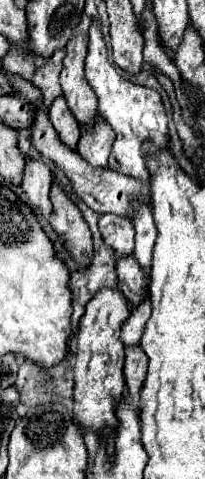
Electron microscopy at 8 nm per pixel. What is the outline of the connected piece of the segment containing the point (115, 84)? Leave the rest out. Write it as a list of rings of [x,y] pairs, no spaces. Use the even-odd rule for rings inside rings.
[[[93,19],[93,25],[89,29],[89,55],[85,59],[85,77],[99,97],[99,117],[115,131],[109,167],[119,173],[137,177],[137,179],[147,179],[149,171],[145,167],[141,143],[145,139],[151,139],[153,147],[167,145],[167,139],[169,139],[167,137],[167,115],[165,115],[161,97],[155,89],[147,89],[129,79],[123,79],[117,73],[117,69],[109,63],[99,19]]]

